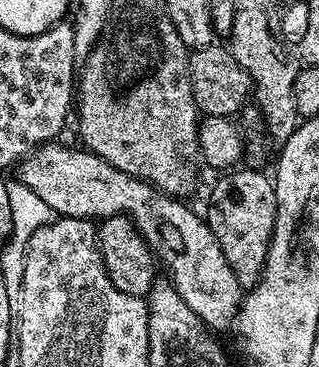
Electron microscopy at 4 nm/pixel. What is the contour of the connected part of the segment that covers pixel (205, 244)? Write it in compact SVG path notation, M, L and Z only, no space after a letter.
M47 144L27 154L17 167L17 181L23 182L48 208L64 218L101 220L125 214L142 238L150 245L155 259L166 265L169 281L211 331L226 330L235 325L244 287L236 280L236 272L228 268L224 252L205 217L189 210L185 201L154 189L148 182L133 178L108 164L85 148Z

